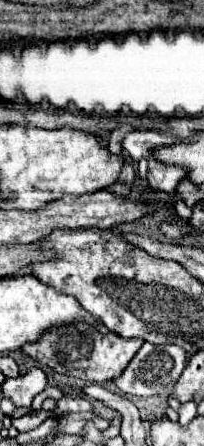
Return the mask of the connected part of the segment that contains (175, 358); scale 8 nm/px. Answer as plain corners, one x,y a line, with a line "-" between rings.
144,342
142,348
136,352
136,356
130,360
130,364
122,370
122,374
118,378
114,378
114,384
118,386
118,390
126,396
142,396
142,398
148,398
148,396
154,396
158,394
162,388
166,386
172,386
184,366
186,366
186,352
174,344
166,344
166,346
158,346
158,344
150,344
150,342

